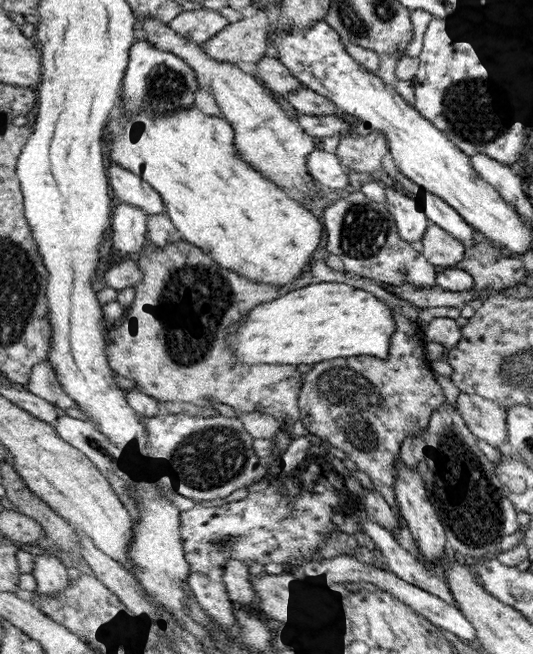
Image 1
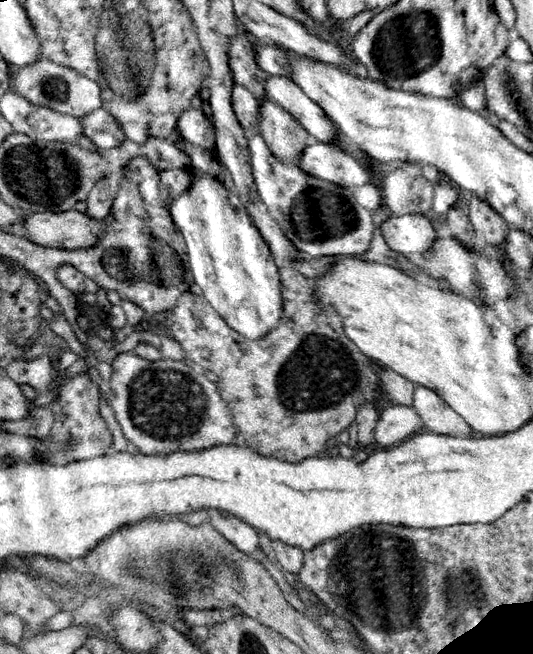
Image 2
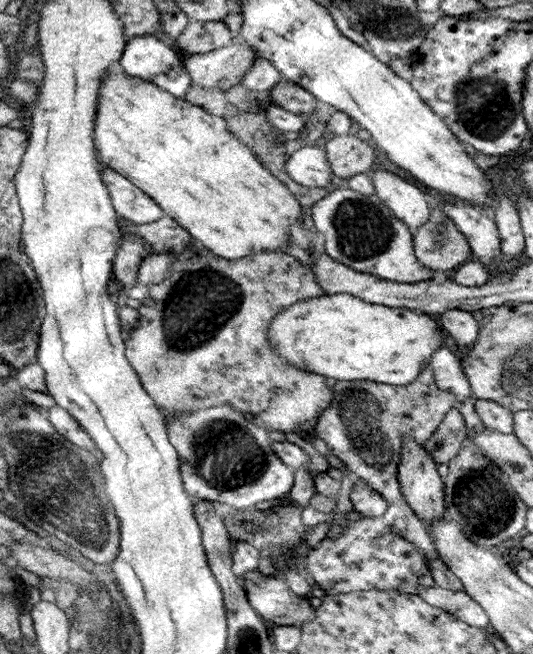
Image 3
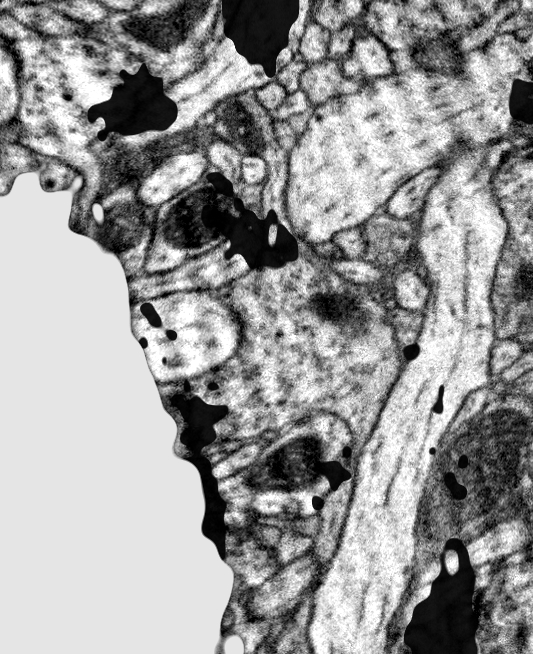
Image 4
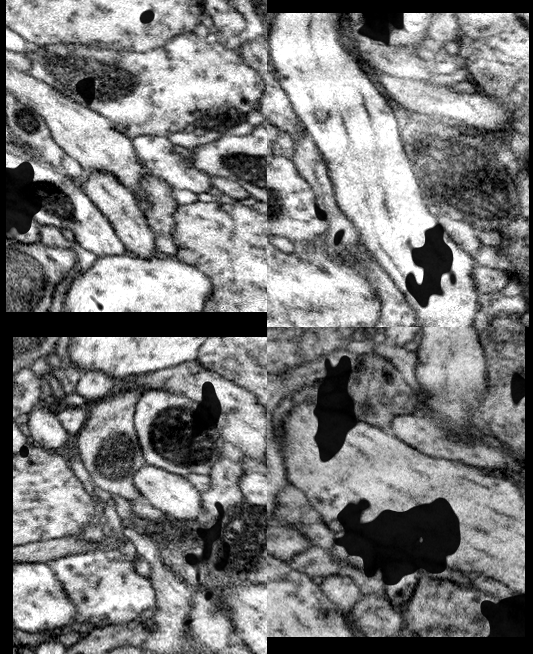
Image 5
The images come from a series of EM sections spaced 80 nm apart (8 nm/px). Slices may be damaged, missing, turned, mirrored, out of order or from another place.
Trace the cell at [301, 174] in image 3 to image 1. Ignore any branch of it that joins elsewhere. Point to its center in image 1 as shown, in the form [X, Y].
[330, 173]

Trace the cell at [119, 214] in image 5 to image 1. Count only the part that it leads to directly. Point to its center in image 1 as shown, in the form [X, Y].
[417, 511]

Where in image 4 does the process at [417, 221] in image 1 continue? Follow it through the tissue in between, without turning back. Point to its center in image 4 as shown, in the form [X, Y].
[182, 170]

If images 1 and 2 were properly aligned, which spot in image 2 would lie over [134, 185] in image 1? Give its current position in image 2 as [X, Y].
[444, 409]

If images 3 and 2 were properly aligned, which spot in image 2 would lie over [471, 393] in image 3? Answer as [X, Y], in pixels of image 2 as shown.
[135, 143]

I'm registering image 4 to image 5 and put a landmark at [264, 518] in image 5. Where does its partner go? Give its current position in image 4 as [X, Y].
[255, 144]

